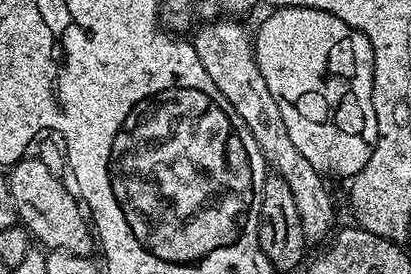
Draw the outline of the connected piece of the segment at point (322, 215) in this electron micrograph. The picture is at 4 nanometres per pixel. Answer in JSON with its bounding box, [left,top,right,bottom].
[192,17,334,244]

